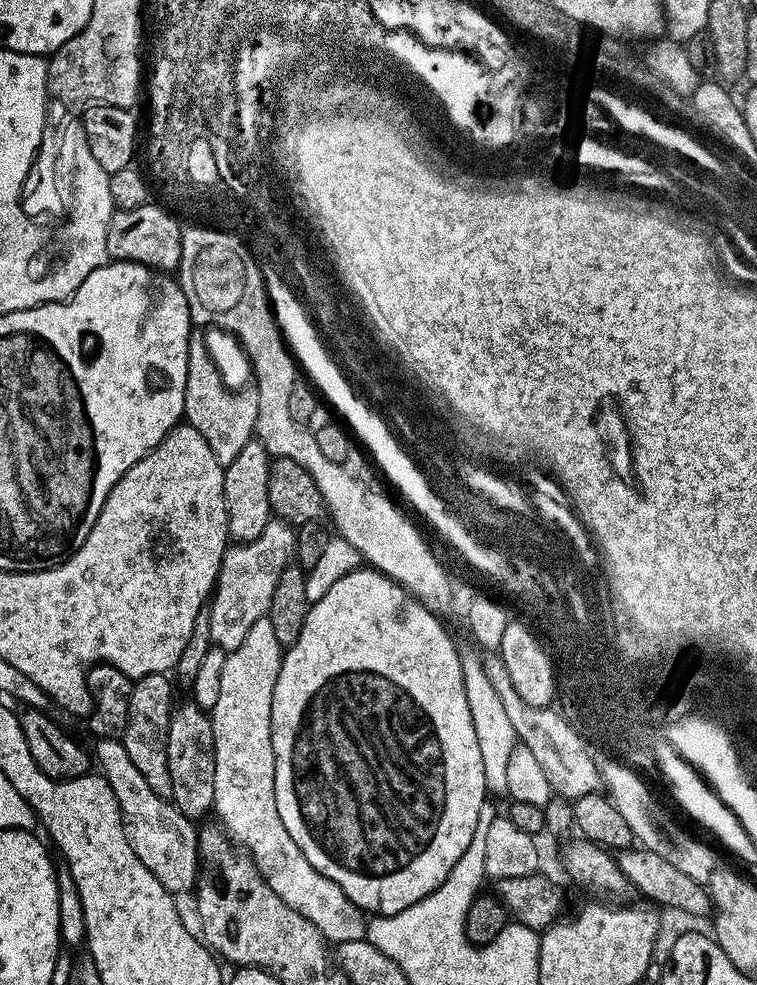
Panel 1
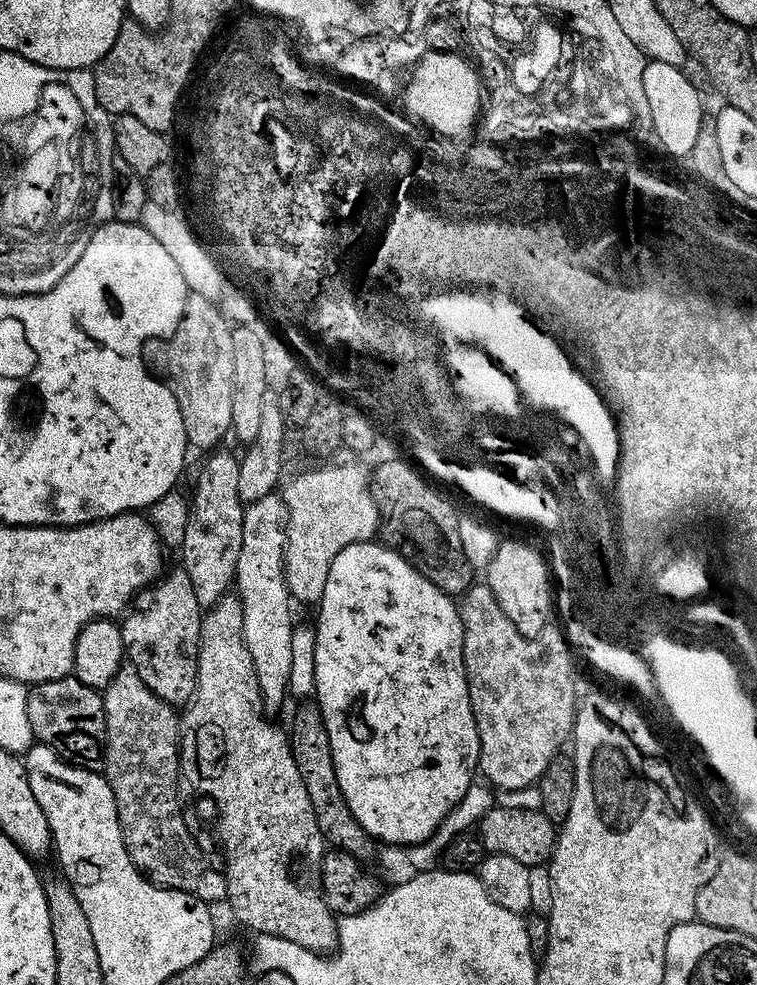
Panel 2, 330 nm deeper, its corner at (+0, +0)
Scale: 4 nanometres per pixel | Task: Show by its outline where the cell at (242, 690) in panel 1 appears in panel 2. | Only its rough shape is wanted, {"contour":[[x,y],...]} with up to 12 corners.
{"contour":[[276,494],[245,507],[234,588],[269,713],[294,627]]}

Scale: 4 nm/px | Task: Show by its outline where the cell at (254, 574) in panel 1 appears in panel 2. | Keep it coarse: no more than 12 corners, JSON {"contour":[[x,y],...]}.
{"contour":[[360,464],[312,468],[282,488],[284,581],[316,602],[338,550],[380,514]]}

